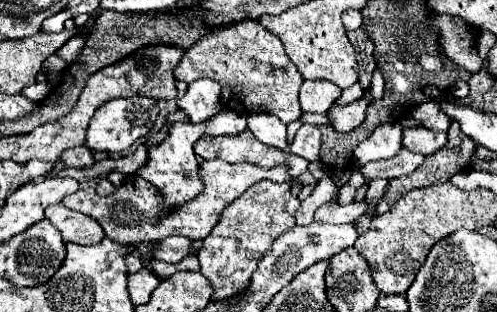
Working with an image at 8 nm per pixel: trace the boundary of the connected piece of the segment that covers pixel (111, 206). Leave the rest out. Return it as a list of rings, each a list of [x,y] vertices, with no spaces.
[[[203,161],[199,167],[201,179],[205,181],[205,189],[201,195],[197,195],[191,203],[185,203],[183,207],[177,207],[175,211],[163,211],[163,199],[159,191],[139,175],[127,175],[125,183],[115,189],[113,195],[109,197],[99,197],[93,187],[89,189],[79,189],[73,195],[67,195],[63,199],[63,205],[69,209],[75,209],[79,213],[85,213],[93,217],[97,223],[101,223],[105,235],[117,243],[153,243],[161,241],[169,235],[185,235],[189,239],[205,239],[215,223],[219,221],[223,209],[233,203],[235,197],[243,195],[253,183],[259,183],[263,179],[275,181],[275,183],[291,183],[291,187],[301,189],[303,183],[297,181],[297,177],[287,175],[287,167],[273,167],[273,169],[263,169],[255,167],[251,163],[225,163],[225,161]]]

